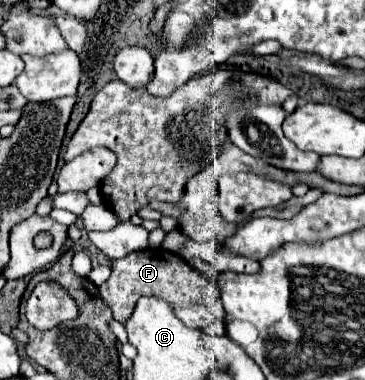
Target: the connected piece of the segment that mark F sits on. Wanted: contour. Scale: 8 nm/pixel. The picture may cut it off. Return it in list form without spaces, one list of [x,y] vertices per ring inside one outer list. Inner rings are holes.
[[[138,250],[132,252],[120,260],[112,260],[112,276],[104,282],[104,302],[110,306],[114,318],[118,322],[124,322],[140,296],[158,296],[172,304],[176,310],[176,316],[190,328],[204,330],[214,322],[214,316],[210,312],[210,306],[220,298],[220,288],[210,284],[206,276],[198,274],[194,268],[190,268],[180,256],[168,250]]]

